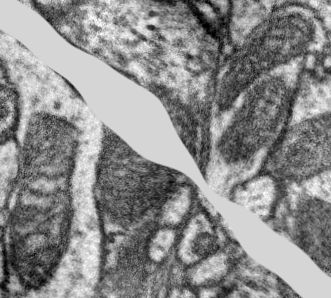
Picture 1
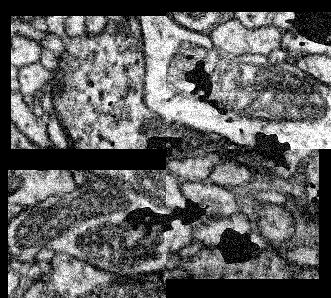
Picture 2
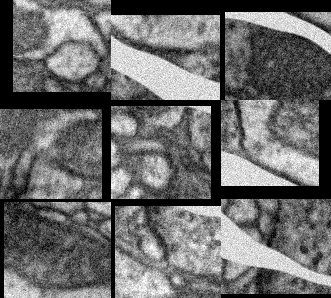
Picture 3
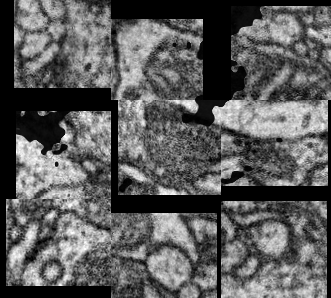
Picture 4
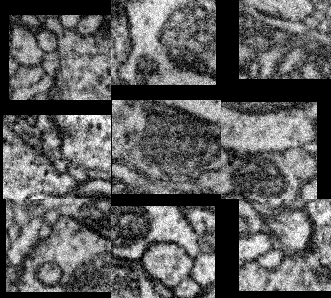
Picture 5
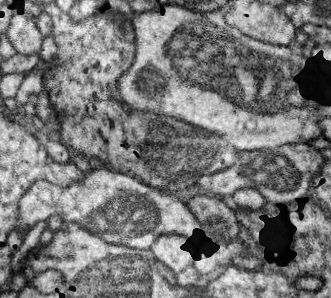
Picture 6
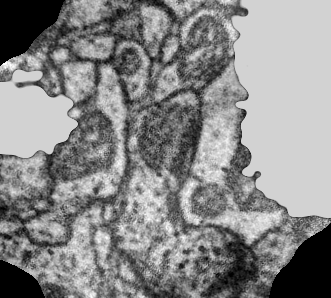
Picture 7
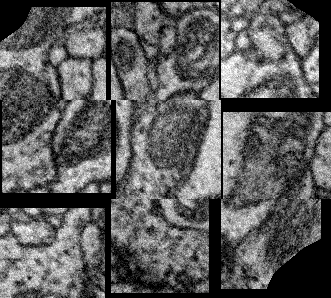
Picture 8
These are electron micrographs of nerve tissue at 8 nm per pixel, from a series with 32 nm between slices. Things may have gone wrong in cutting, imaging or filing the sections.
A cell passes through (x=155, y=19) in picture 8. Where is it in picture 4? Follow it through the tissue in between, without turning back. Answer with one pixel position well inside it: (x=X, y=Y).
(x=271, y=237)

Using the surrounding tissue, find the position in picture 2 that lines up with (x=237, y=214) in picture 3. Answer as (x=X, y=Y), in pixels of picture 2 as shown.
(x=19, y=57)

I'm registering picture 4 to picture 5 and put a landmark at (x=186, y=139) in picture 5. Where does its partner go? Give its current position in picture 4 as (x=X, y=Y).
(x=186, y=141)

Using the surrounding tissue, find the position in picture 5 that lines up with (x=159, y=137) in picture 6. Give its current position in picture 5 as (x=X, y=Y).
(x=159, y=130)

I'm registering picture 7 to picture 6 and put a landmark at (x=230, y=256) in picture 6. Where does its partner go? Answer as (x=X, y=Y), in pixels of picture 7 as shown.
(x=112, y=32)

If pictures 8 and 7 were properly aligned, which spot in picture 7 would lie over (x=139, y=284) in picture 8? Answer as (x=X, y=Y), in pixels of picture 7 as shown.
(x=154, y=294)

